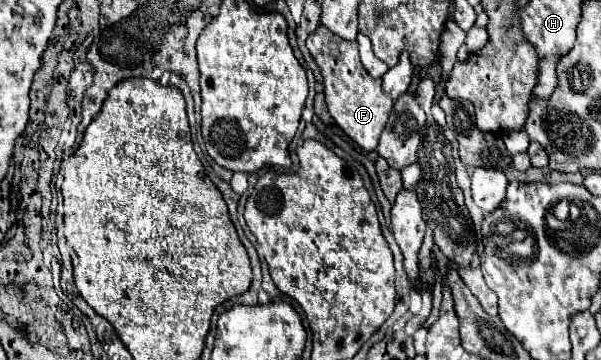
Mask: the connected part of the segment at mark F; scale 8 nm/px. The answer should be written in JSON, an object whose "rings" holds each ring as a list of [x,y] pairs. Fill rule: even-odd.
{"rings":[[[318,26],[306,40],[306,48],[310,50],[314,62],[318,64],[322,78],[324,78],[324,92],[328,112],[332,114],[334,122],[364,150],[374,150],[378,146],[378,138],[384,130],[384,124],[390,116],[394,106],[392,98],[382,92],[380,80],[374,80],[362,66],[358,56],[356,40],[348,42],[340,36],[332,34],[328,28]]]}

